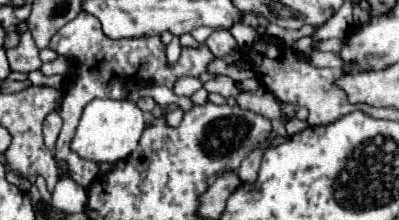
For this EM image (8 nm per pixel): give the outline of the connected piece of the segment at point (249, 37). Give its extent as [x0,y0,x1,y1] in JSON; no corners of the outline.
[230,23,258,49]

